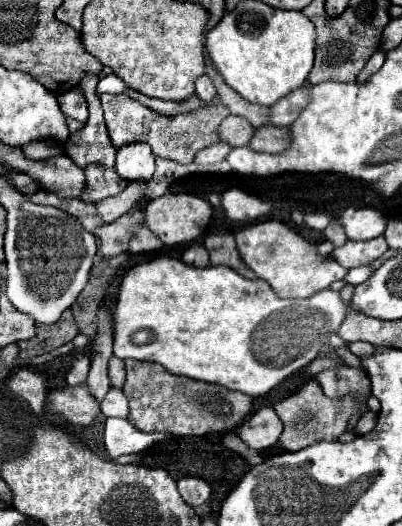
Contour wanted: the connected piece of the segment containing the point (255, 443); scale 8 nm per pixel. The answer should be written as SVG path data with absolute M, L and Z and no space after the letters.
M263 407L253 413L241 427L239 437L253 449L267 449L273 447L281 437L283 425L273 407Z

